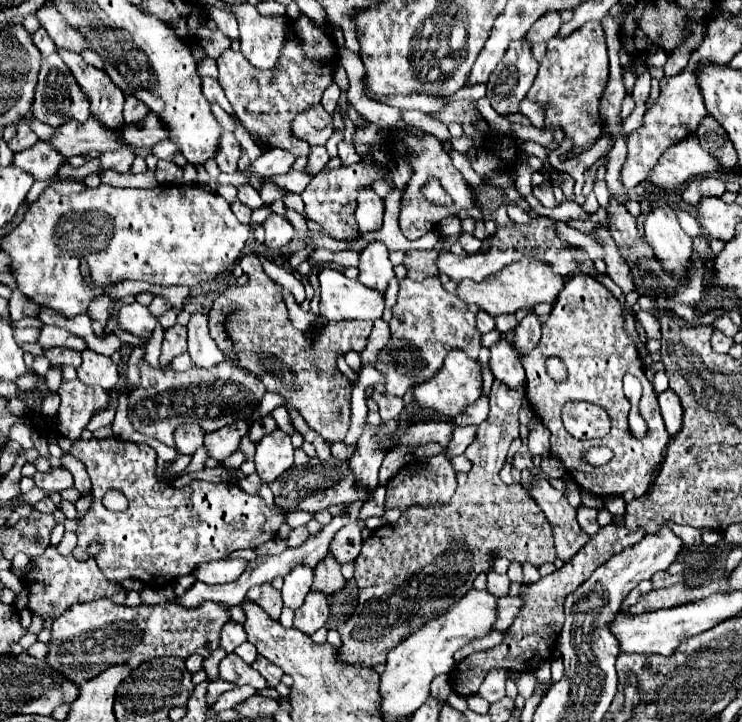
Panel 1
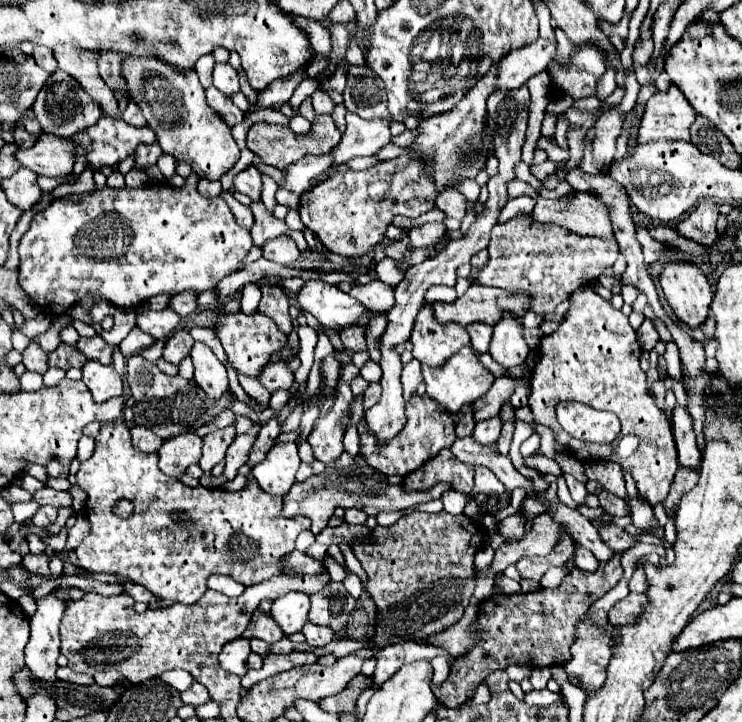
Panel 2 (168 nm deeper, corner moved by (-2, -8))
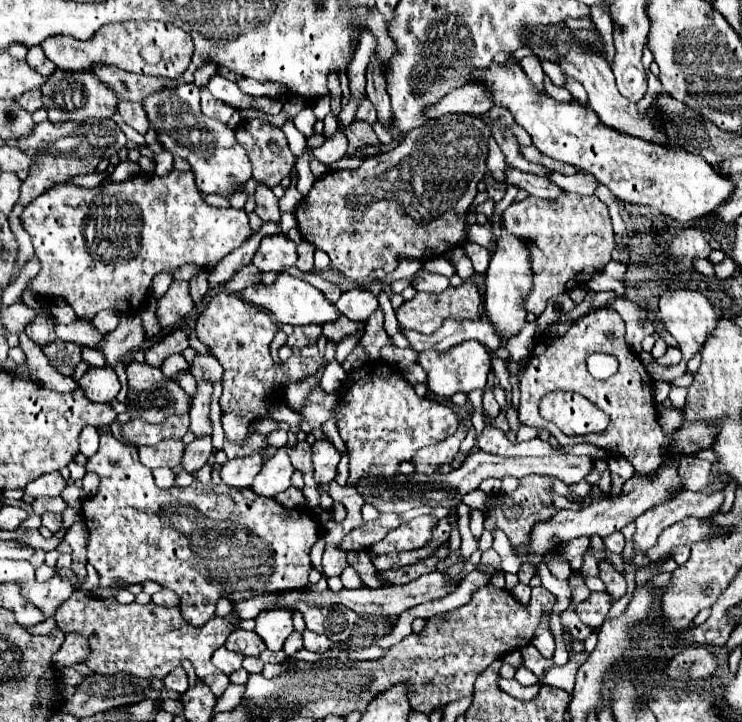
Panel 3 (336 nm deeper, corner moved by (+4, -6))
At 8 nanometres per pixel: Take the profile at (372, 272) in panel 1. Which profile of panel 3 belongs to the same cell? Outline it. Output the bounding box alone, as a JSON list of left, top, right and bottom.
[335,289,377,321]

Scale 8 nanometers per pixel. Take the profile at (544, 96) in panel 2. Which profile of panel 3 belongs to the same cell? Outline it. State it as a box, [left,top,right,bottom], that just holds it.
[551,171,599,195]

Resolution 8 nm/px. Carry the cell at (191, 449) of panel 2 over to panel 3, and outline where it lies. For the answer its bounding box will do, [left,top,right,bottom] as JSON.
[139,439,183,469]

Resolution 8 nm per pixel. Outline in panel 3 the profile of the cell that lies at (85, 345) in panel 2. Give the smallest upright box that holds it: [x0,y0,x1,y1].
[101,315,145,365]

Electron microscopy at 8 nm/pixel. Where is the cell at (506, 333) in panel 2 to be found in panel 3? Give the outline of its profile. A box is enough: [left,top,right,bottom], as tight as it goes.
[485,223,533,337]

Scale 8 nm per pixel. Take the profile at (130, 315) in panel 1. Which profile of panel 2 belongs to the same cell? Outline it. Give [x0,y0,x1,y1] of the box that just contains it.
[137,307,181,339]

